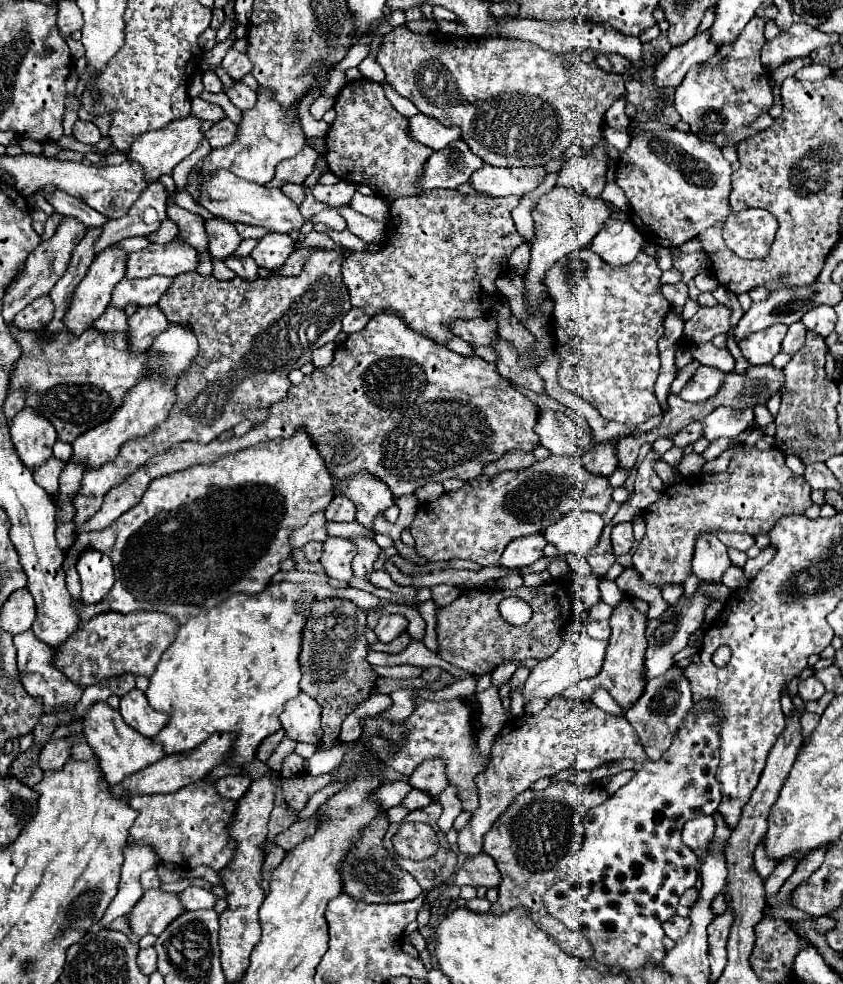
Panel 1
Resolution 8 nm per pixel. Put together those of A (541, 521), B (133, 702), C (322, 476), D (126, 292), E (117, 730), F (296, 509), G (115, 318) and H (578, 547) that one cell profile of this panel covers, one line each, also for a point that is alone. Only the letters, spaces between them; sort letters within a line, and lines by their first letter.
A
B
C F
D
E
G
H

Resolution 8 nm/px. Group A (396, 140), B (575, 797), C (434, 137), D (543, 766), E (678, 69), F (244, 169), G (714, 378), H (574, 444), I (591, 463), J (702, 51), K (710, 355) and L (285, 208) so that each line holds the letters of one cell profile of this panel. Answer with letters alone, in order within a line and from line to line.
A
B
C
D
E J
F
G
H
I
K
L

